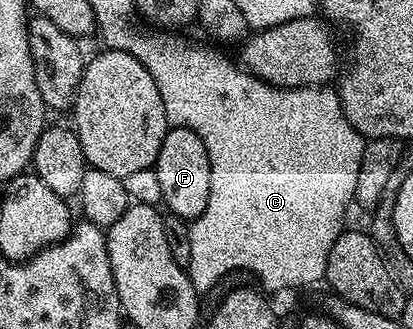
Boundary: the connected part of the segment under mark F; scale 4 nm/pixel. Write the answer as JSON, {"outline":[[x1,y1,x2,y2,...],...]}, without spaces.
{"outline":[[170,127,160,145,153,170,160,181,161,202,166,205,165,210,169,214,193,221,200,217,200,213,204,213,210,192,210,159,196,132,187,127]]}

